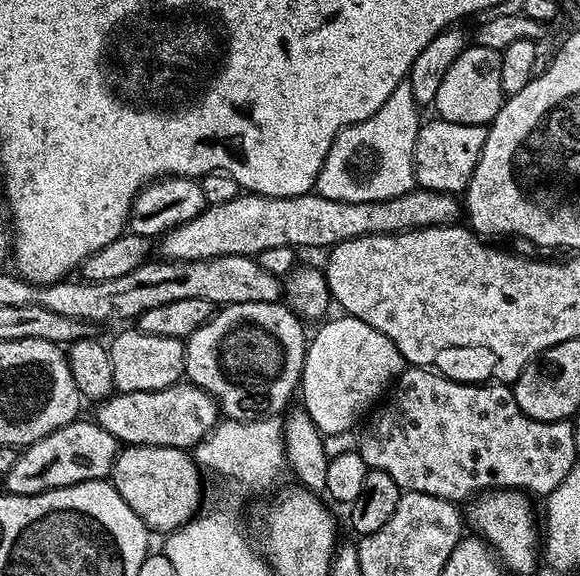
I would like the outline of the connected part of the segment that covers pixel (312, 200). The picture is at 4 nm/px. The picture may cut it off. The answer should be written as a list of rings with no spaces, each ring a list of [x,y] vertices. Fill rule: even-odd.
[[[421,188],[412,189],[392,200],[364,204],[328,200],[317,192],[291,198],[266,198],[262,194],[242,192],[236,200],[207,206],[192,220],[161,235],[161,257],[172,262],[203,262],[216,256],[257,256],[264,252],[264,248],[333,248],[340,242],[362,235],[396,234],[420,227],[453,225],[461,214],[462,206],[455,195]]]

